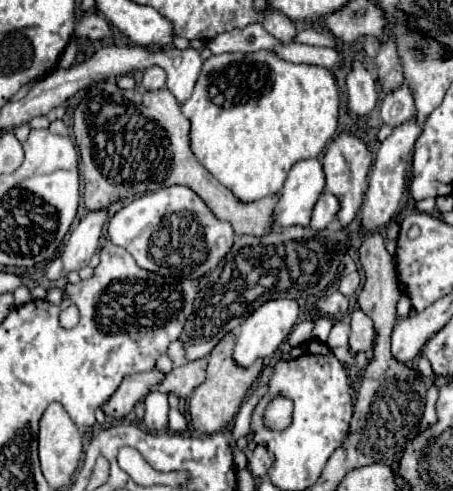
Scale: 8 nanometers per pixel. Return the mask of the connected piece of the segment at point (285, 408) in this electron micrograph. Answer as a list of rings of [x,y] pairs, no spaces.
[[[275,397],[265,411],[265,425],[271,429],[285,429],[291,419],[293,405],[285,397]]]

